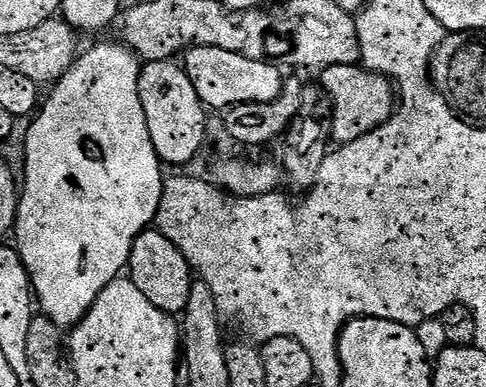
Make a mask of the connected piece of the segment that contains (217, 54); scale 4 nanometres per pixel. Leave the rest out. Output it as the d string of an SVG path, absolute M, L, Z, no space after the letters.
M218 47L189 49L183 54L182 64L200 101L209 110L227 111L238 105L273 102L284 89L286 80L283 70L275 63L246 59Z

